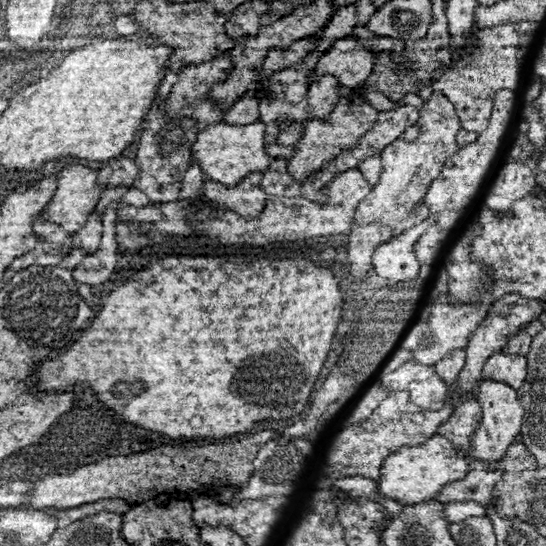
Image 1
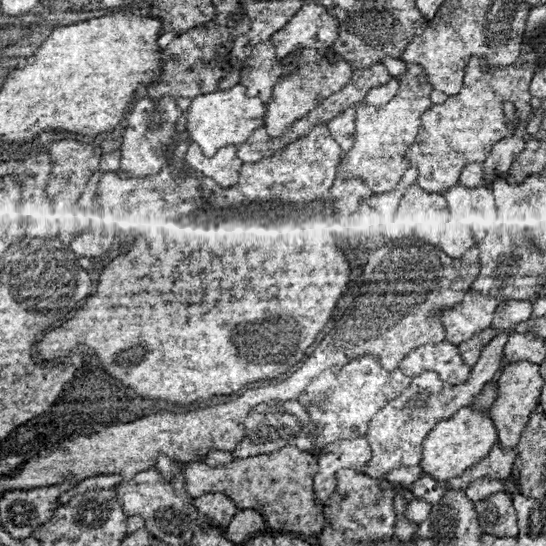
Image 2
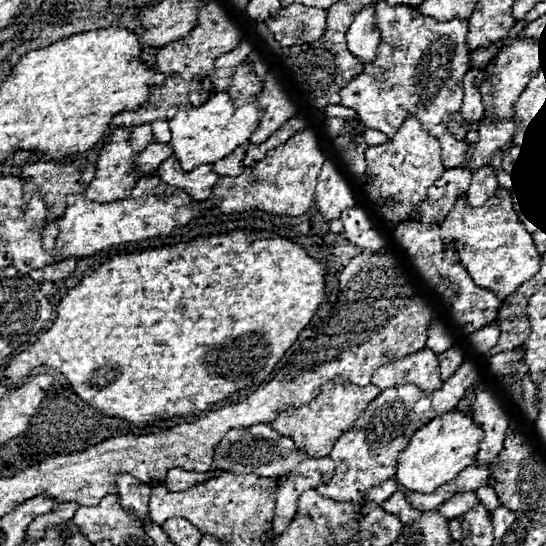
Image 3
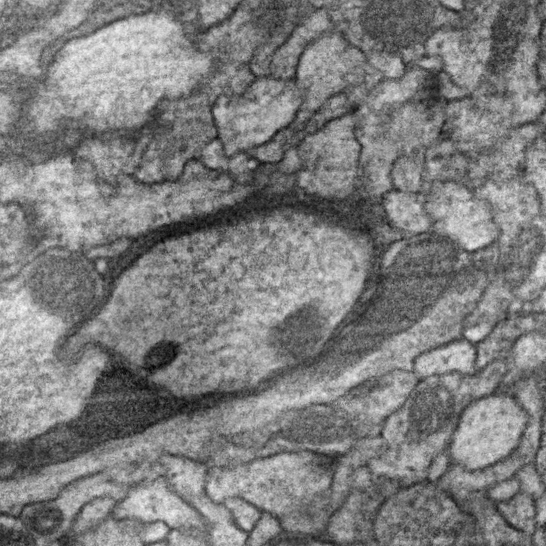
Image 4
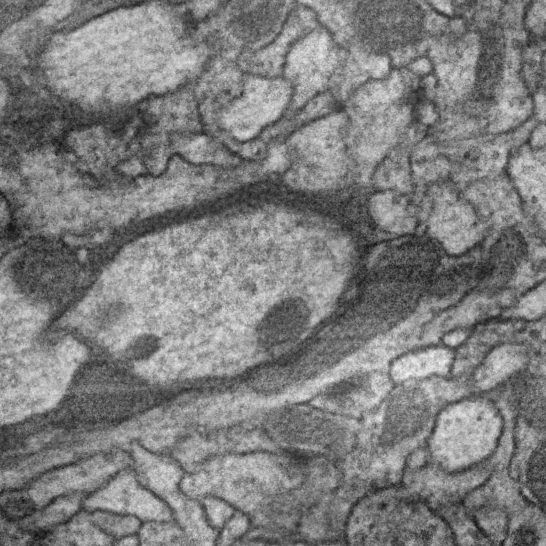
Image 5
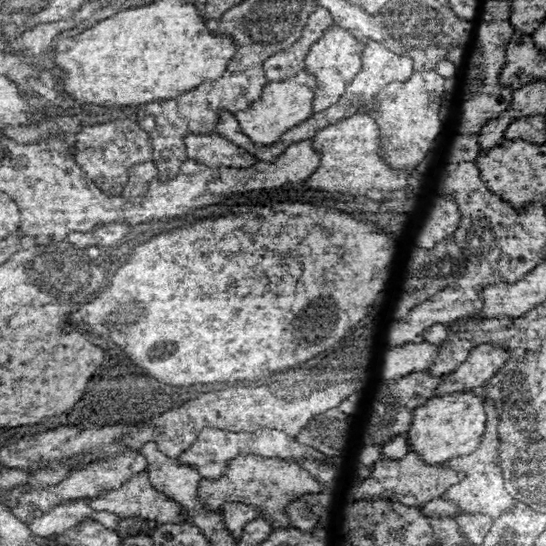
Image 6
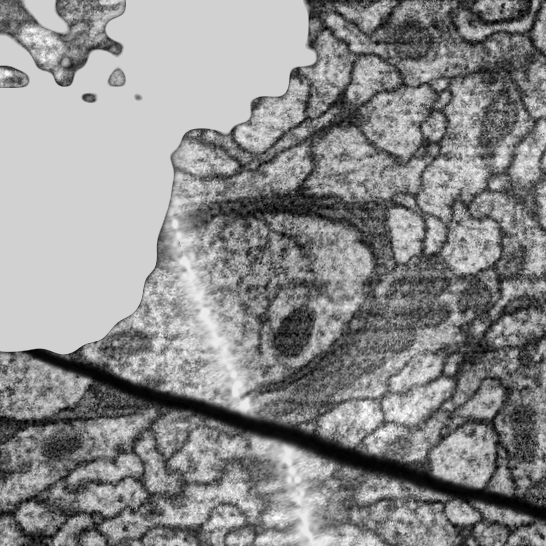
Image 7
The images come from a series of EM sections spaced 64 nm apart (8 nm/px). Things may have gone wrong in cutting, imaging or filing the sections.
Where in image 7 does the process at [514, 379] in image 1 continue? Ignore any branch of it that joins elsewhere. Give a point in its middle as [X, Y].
[483, 406]

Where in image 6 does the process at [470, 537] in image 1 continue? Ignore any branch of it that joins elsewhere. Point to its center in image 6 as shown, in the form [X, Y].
[474, 526]

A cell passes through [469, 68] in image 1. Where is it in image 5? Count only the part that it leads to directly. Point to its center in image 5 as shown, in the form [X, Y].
[482, 69]

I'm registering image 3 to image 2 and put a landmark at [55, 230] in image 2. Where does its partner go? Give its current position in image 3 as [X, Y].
[14, 262]

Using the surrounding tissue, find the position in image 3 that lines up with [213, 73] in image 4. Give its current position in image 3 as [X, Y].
[171, 88]

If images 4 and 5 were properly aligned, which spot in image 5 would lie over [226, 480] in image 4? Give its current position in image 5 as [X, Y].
[199, 476]

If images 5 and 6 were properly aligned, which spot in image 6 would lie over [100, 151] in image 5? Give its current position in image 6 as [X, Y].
[110, 153]

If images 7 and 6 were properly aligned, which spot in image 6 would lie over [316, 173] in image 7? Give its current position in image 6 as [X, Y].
[330, 163]

